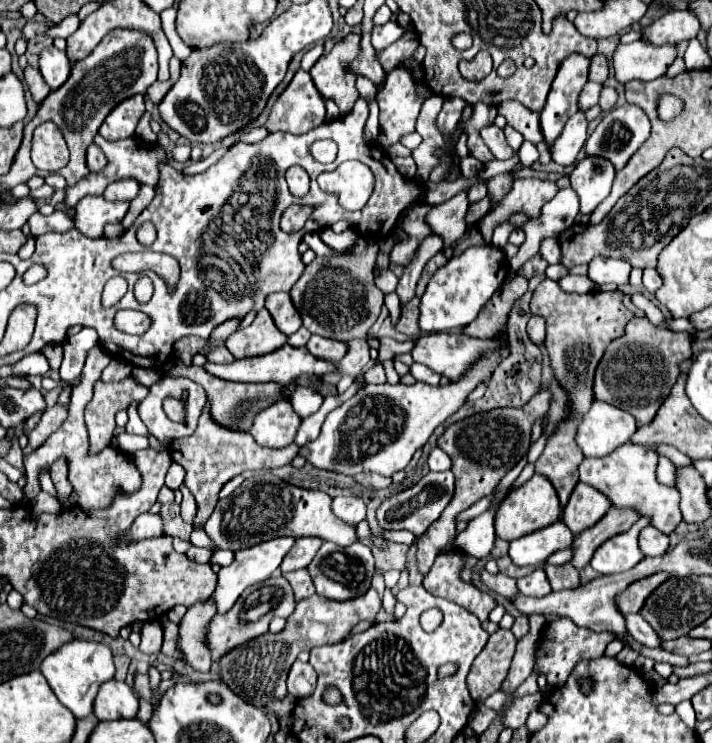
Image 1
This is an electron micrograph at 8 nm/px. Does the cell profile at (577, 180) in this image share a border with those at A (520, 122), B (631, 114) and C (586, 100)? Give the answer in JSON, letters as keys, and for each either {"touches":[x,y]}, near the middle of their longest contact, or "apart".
{"A":"apart","B":{"touches":[602,158]},"C":"apart"}

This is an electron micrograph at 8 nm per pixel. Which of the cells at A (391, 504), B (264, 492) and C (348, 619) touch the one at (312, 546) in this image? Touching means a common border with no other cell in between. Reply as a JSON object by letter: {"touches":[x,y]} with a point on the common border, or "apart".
{"A":"apart","B":{"touches":[311,536]},"C":"apart"}

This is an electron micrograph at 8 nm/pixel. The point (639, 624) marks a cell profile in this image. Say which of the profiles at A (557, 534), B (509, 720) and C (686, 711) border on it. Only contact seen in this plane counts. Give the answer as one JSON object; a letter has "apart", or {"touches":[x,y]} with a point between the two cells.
{"A":"apart","B":"apart","C":"apart"}

